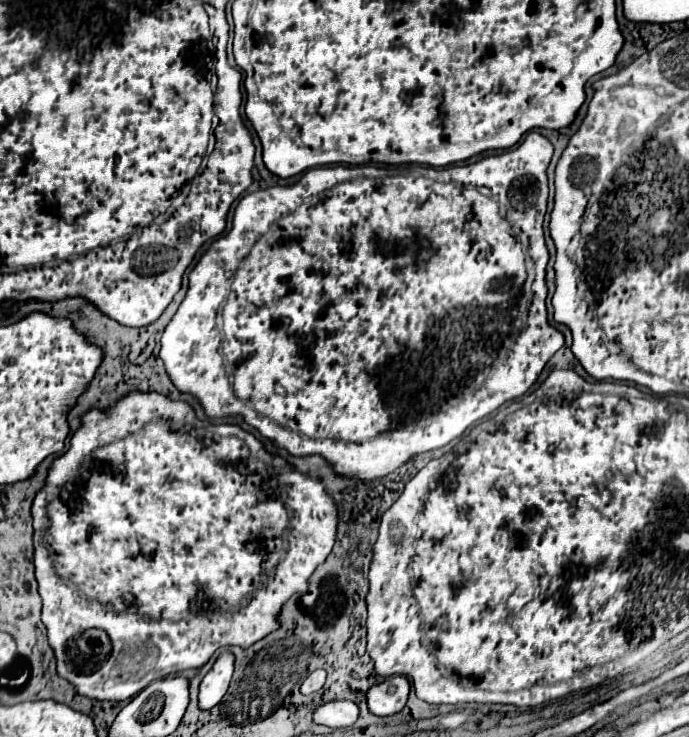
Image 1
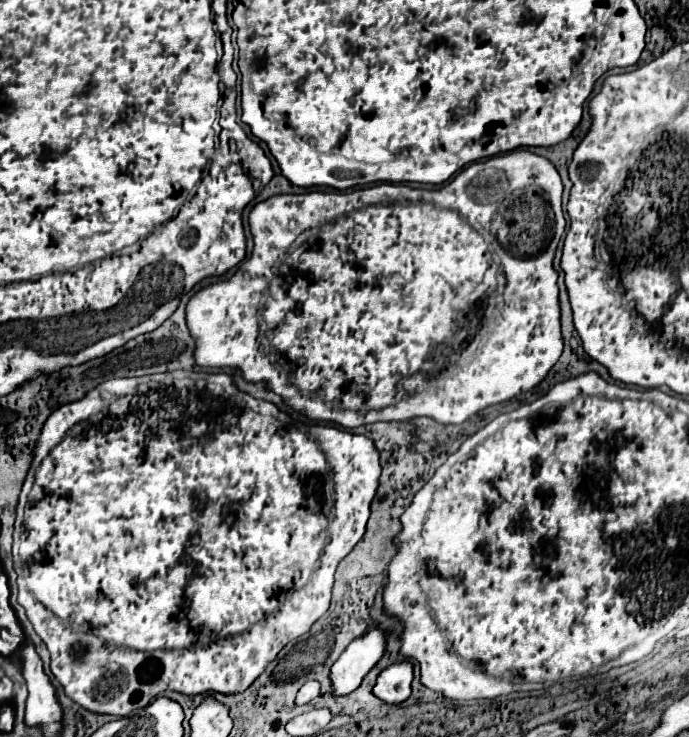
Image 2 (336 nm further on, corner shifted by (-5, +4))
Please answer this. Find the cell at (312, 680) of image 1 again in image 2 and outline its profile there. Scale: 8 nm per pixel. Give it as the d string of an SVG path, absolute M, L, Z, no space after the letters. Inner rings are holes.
M308 680L308 682L298 690L296 704L306 704L306 702L314 700L318 694L320 694L320 682L316 682L316 680Z

